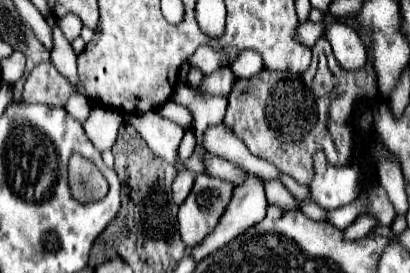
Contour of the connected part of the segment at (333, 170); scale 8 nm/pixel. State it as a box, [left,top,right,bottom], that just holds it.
[310,152,362,210]

